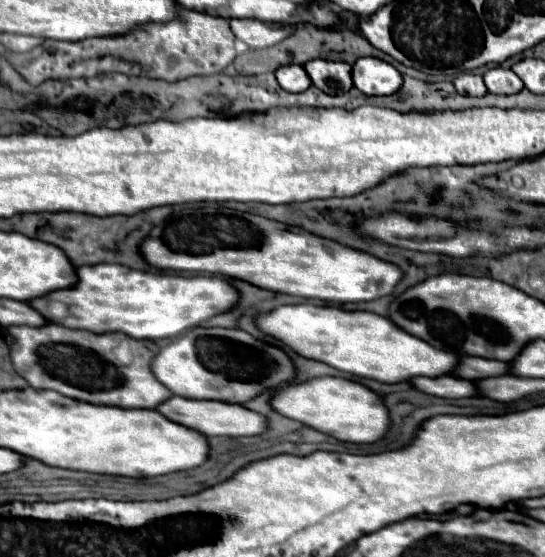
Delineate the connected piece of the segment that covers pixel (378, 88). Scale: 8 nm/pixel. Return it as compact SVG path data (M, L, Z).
M380 58L356 60L352 66L352 80L366 96L388 96L402 86L400 72Z

